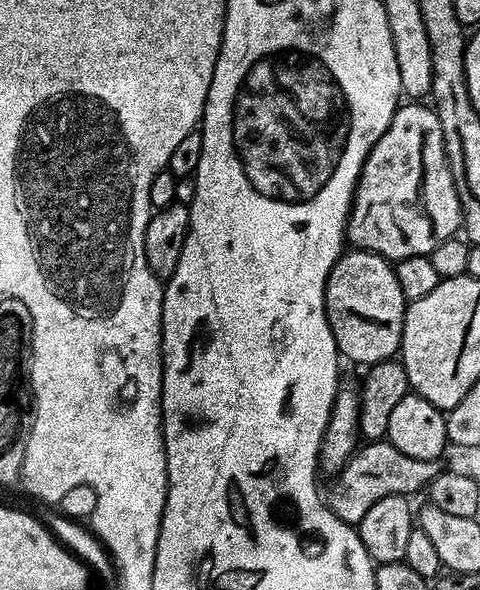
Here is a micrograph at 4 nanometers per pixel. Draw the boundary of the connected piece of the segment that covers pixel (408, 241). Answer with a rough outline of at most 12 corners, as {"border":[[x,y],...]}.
{"border":[[432,105],[369,149],[347,238],[386,260],[462,229]]}

